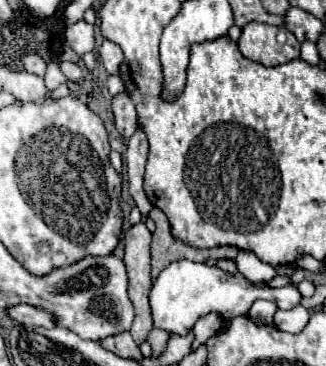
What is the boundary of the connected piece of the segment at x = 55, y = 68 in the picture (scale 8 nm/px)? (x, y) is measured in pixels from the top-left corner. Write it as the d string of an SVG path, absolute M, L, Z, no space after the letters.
M53 61L53 63L49 63L47 65L47 73L45 73L45 87L49 89L49 91L53 91L53 89L57 89L61 83L65 83L67 81L67 77L61 73L61 69L59 69L59 65Z

